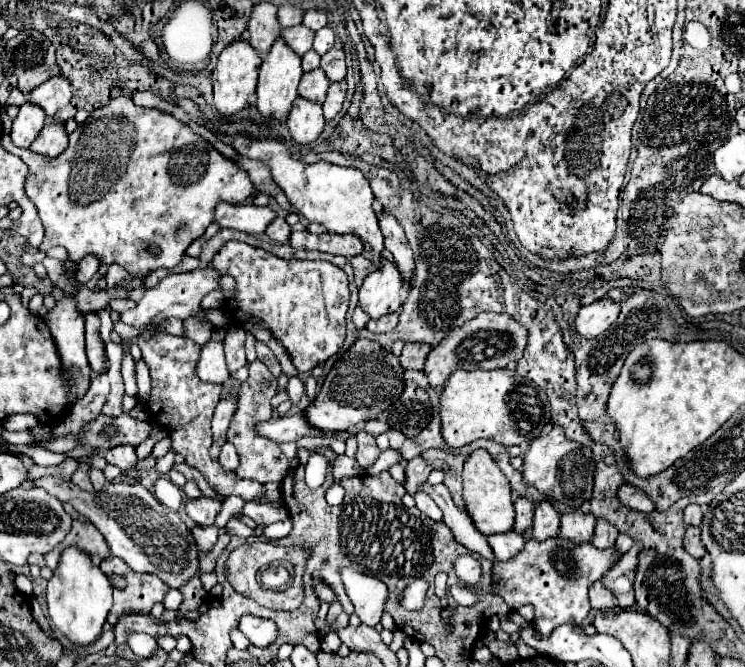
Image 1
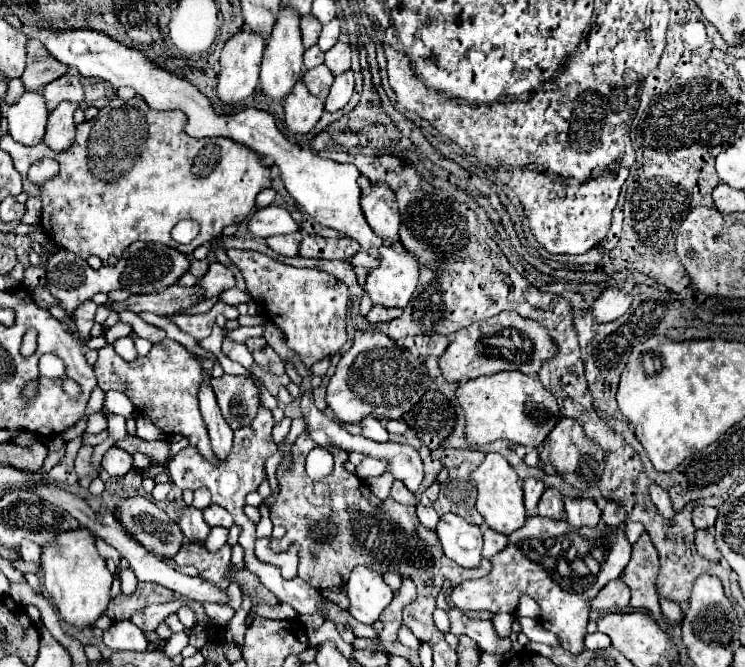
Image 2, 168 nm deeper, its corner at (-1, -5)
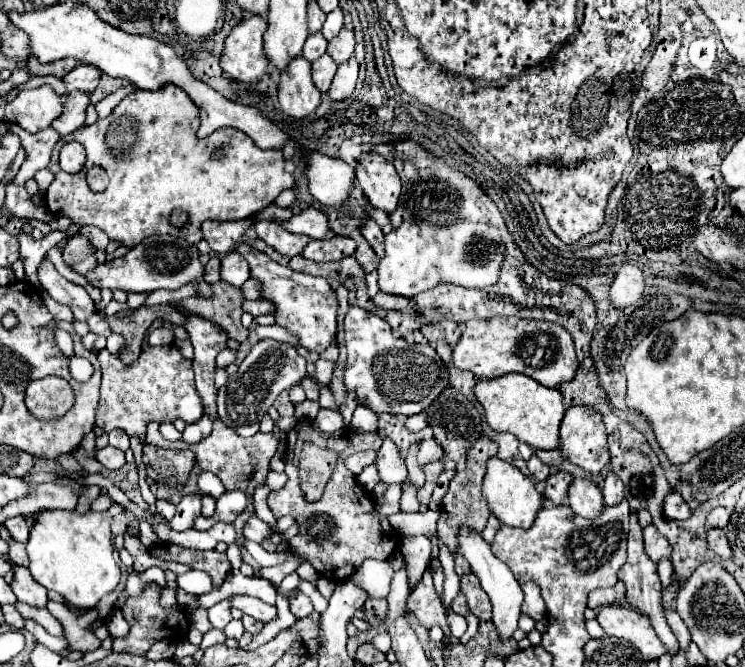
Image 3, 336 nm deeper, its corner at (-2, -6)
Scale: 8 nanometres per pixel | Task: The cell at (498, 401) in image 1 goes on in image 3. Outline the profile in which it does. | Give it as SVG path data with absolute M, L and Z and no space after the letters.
M507 373L497 379L479 381L473 387L477 401L485 409L489 427L497 433L513 433L519 441L533 449L557 449L559 423L565 415L565 403L557 389L545 387L523 373Z

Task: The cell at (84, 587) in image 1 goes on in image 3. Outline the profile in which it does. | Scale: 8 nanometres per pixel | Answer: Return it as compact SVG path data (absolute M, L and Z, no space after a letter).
M41 511L35 525L31 527L31 535L27 541L27 553L29 553L29 571L37 583L41 583L45 589L57 591L63 599L67 599L73 607L79 609L93 609L103 595L113 591L119 583L121 571L115 561L113 553L113 535L111 535L111 513L95 513L87 511L85 515L79 515L75 511Z

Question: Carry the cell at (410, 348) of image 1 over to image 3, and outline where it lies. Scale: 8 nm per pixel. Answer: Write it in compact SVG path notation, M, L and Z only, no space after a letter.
M439 321L439 323L433 323L433 325L425 325L425 327L421 329L421 333L425 335L425 339L427 339L431 345L437 343L439 339L447 341L449 345L455 345L455 343L459 341L459 337L461 337L461 329L459 329L459 325L453 323L453 321Z

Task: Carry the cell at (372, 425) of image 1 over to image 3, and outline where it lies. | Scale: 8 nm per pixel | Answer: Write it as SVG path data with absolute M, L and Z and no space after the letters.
M422 412L409 417L405 423L406 427L411 431L420 431L428 426L427 413Z

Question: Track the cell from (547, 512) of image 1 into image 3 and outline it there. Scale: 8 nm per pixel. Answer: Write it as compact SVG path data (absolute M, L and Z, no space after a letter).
M553 473L545 481L545 491L543 491L545 501L551 501L553 505L561 505L563 499L567 497L567 487L571 485L571 481L573 477L569 473Z

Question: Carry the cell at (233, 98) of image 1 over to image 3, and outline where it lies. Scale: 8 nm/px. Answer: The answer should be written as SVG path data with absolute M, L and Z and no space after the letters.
M261 17L243 19L225 39L221 69L231 75L231 79L239 83L259 81L269 61L265 61L263 51L263 33L267 29L267 21Z

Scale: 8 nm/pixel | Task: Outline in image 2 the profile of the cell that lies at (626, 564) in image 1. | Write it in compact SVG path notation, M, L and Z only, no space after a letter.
M644 532L638 538L638 542L632 544L632 560L628 562L628 566L622 572L622 582L628 584L632 590L630 606L634 610L644 608L644 610L652 612L652 618L656 622L660 622L660 626L662 626L666 620L660 610L658 592L656 592L656 576L660 570L658 560L660 560L658 552L656 552L648 532Z

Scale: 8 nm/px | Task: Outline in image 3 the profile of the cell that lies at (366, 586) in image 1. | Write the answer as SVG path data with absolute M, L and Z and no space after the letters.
M367 559L351 577L351 581L357 587L361 587L369 599L385 599L389 593L391 577L393 577L393 569L389 561Z

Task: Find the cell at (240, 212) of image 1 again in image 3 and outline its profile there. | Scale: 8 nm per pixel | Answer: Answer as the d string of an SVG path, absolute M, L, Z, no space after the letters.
M305 209L299 215L293 215L291 219L273 219L277 225L281 225L283 229L287 229L289 233L299 233L299 235L307 235L311 239L321 239L327 235L329 225L327 225L327 215L321 213L319 209Z

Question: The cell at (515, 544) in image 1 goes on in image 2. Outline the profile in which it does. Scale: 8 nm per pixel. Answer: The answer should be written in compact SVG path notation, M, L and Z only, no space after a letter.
M482 524L482 534L484 534L484 550L482 550L484 558L492 558L500 550L504 550L504 546L508 544L508 538L504 534L492 532L486 524Z

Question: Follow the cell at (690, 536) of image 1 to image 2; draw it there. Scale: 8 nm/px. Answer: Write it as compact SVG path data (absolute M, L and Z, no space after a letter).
M706 530L696 532L696 550L706 560L720 560L720 550L716 548L714 536L710 532L706 532Z

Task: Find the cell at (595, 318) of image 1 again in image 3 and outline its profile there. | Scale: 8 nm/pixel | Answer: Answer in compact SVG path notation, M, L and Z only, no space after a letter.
M625 263L609 289L609 297L615 309L625 309L633 305L643 295L643 271L635 263Z

